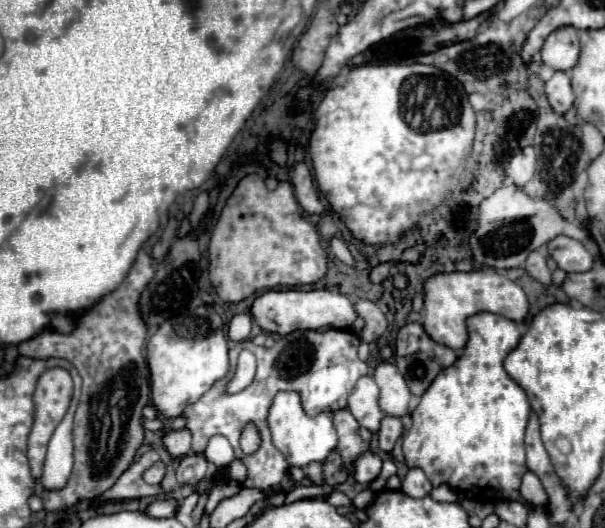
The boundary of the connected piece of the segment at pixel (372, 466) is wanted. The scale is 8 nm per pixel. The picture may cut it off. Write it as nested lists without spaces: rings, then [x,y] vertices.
[[[368,450],[368,452],[360,454],[360,458],[356,458],[354,478],[356,478],[360,484],[370,484],[372,480],[378,478],[380,470],[382,470],[382,460],[380,460],[380,456]]]

